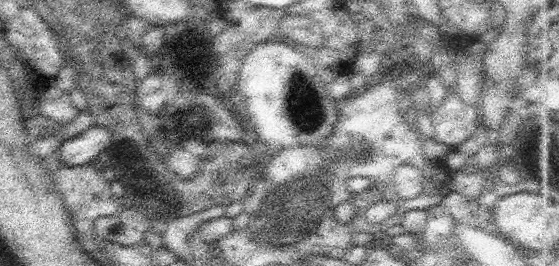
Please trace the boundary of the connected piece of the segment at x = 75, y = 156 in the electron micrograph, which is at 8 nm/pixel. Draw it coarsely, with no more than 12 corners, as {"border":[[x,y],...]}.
{"border":[[94,125],[56,152],[70,167],[90,166],[111,146],[110,128]]}

